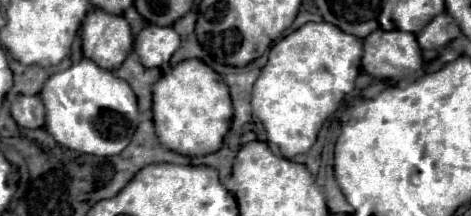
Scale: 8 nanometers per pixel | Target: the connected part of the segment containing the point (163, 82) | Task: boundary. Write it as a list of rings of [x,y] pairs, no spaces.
[[[184,60],[180,64],[176,64],[170,72],[166,72],[154,84],[152,112],[154,112],[156,136],[162,146],[166,146],[178,154],[184,154],[184,156],[206,156],[206,154],[220,150],[220,146],[222,146],[222,138],[228,132],[230,120],[232,120],[232,100],[230,100],[228,86],[218,72],[214,72],[202,60]]]

